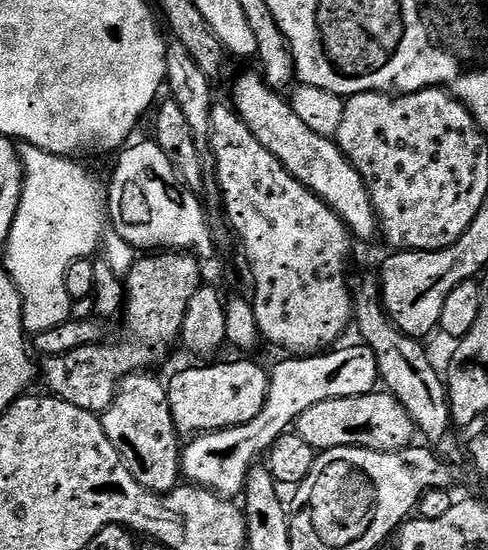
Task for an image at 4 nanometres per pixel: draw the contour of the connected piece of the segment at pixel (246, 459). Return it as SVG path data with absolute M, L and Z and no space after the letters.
M358 344L348 348L339 348L310 354L306 357L289 357L278 363L269 371L267 395L265 402L257 416L241 426L230 427L213 432L203 432L188 440L188 444L180 452L178 464L181 473L189 479L189 483L197 487L203 487L209 492L215 493L224 499L237 499L244 489L244 482L248 472L259 455L260 457L272 448L274 442L287 433L287 430L295 423L295 420L305 413L310 406L318 402L330 401L334 398L346 398L365 396L366 393L375 391L379 381L377 360L369 346Z

